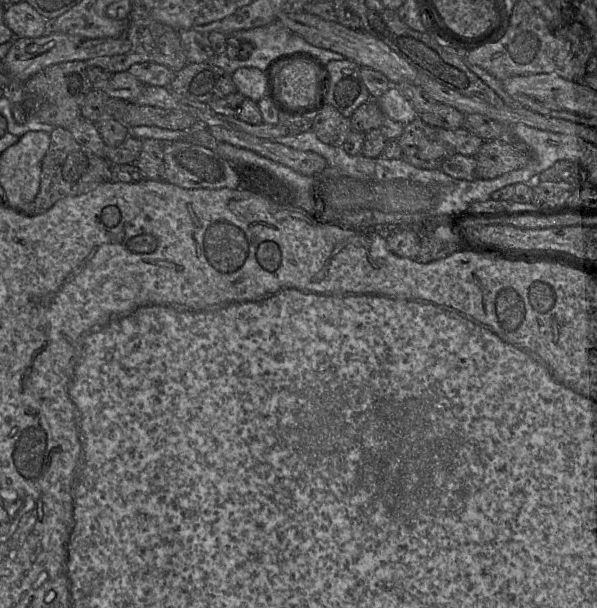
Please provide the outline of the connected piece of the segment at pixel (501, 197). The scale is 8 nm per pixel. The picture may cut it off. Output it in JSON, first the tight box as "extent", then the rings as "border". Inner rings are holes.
{"extent":[466,185,536,214],"border":[[[514,185],[506,186],[492,193],[491,198],[483,202],[473,202],[466,212],[480,214],[522,213],[527,209],[536,209],[532,203],[516,203],[511,201]]]}

